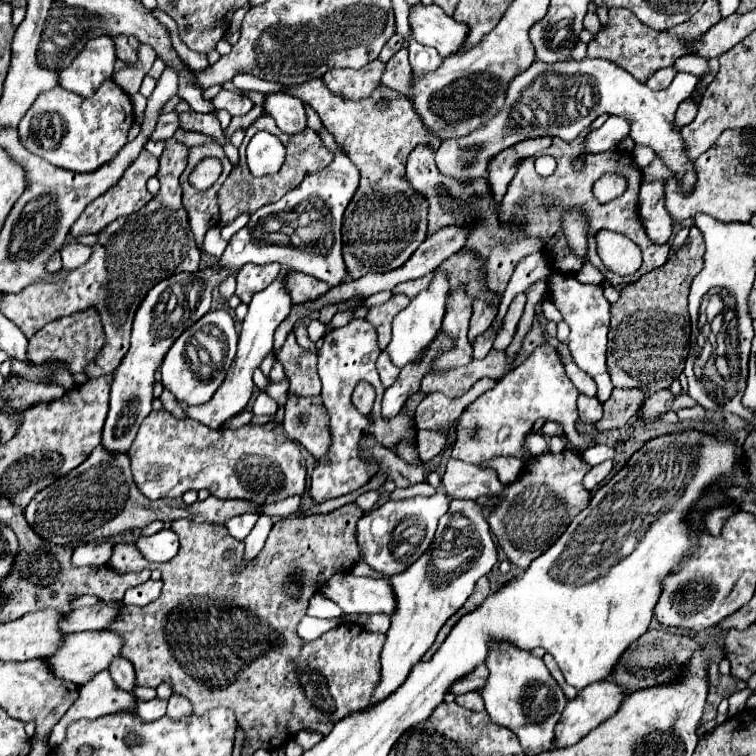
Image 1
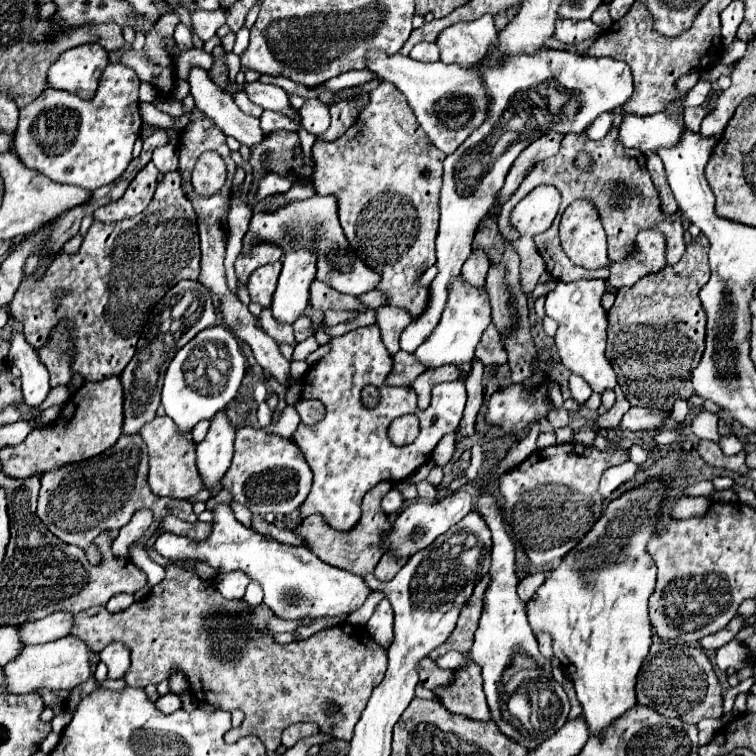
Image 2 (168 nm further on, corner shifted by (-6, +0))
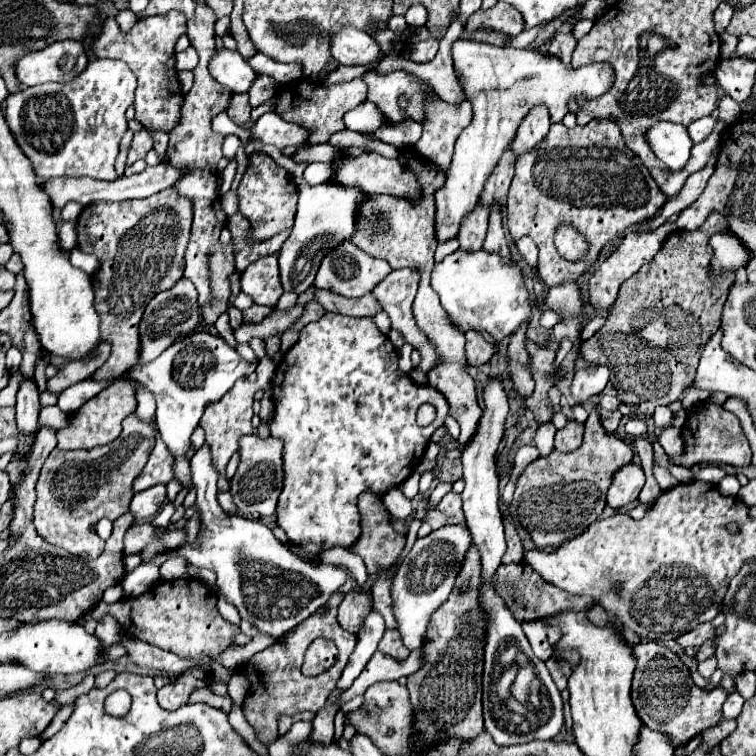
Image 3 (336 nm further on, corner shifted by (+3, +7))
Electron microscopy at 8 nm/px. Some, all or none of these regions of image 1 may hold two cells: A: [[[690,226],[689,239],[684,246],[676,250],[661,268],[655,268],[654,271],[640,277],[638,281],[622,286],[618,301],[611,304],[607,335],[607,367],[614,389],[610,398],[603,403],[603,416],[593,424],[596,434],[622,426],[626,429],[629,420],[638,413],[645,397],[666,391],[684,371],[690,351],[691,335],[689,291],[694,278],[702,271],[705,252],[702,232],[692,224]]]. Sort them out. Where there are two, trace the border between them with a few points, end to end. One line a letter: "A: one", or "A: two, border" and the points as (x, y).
A: two, border (614, 388), (639, 387), (645, 396)

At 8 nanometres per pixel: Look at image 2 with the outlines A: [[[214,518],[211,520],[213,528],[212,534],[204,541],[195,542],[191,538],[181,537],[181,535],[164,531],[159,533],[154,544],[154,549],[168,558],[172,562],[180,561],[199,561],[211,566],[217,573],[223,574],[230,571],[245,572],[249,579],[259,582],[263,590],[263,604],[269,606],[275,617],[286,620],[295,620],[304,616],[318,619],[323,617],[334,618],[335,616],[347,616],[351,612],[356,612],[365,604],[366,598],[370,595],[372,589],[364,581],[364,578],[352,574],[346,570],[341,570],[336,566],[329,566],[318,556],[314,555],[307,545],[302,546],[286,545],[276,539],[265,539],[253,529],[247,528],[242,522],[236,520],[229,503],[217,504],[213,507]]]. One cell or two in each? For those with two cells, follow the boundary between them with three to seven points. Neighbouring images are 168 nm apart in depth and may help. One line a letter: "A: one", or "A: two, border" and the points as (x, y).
A: one

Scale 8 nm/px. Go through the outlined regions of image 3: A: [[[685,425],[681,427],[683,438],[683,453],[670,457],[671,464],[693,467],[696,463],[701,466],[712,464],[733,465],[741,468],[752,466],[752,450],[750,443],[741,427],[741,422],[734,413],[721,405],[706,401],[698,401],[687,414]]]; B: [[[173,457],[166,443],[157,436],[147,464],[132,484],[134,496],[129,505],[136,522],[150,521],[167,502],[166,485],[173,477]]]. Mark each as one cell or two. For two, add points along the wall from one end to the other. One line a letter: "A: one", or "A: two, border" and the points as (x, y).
A: one
B: two, border (164, 486), (161, 483), (157, 483), (152, 484), (146, 489), (134, 492)

